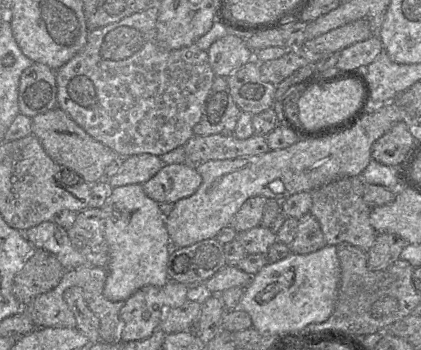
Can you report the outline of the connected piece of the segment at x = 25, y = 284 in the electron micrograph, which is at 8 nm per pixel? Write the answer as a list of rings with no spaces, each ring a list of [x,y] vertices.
[[[34,249],[13,279],[13,295],[25,307],[39,295],[55,288],[66,271],[55,255],[44,249]]]

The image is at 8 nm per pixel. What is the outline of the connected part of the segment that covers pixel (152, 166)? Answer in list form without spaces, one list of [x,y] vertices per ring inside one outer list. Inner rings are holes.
[[[138,154],[126,157],[119,171],[108,181],[115,188],[129,184],[143,185],[155,176],[165,164],[152,154]]]

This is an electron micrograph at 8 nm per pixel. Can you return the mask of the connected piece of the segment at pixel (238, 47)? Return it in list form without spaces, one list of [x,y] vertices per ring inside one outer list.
[[[234,34],[216,40],[207,50],[209,64],[215,76],[227,77],[254,58],[246,40]]]

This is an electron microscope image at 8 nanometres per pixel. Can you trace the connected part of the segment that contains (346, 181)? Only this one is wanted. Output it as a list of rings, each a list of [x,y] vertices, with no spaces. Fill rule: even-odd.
[[[351,176],[332,181],[312,192],[310,213],[319,222],[326,245],[349,243],[364,251],[372,247],[377,232],[370,222],[371,208],[363,200],[364,189],[362,176]]]

